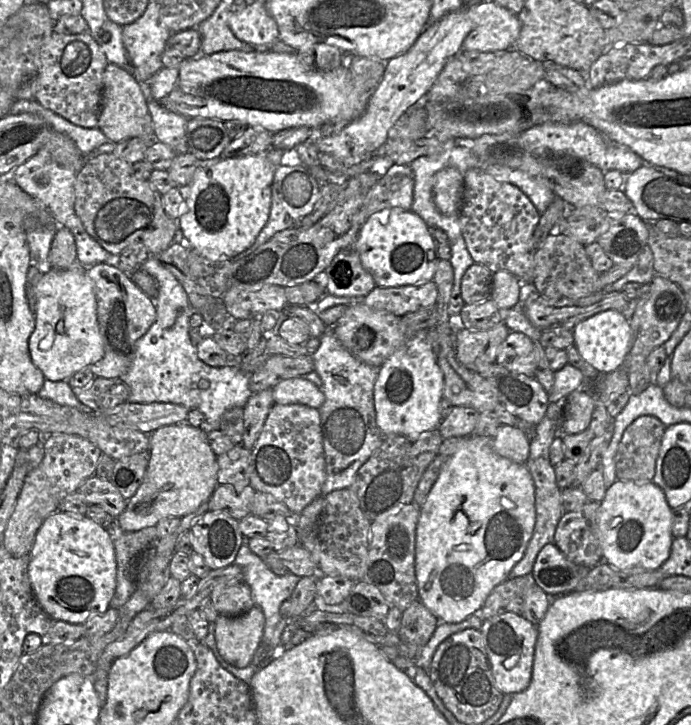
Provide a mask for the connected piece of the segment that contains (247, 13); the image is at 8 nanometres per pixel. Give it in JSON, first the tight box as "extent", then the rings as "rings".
{"extent":[229,1,279,45],"rings":[[[253,1],[243,10],[231,12],[229,26],[234,35],[251,45],[271,44],[279,39],[276,21],[266,5]]]}

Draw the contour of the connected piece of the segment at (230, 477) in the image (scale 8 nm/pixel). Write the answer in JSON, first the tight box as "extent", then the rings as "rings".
{"extent":[217,444,250,491],"rings":[[[236,444],[231,450],[217,456],[219,485],[232,485],[241,491],[250,485],[250,450]]]}

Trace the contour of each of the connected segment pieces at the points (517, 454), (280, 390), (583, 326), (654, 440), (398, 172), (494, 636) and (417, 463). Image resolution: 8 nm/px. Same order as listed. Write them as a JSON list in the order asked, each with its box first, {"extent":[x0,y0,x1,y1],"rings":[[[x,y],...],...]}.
[{"extent":[493,425,530,464],"rings":[[[501,425],[493,438],[493,448],[500,456],[516,463],[526,464],[530,452],[530,440],[516,426]]]},{"extent":[273,377,325,409],"rings":[[[305,377],[281,379],[273,388],[275,404],[303,404],[319,409],[325,396],[322,390]]]},{"extent":[573,310,632,374],"rings":[[[616,310],[599,312],[573,328],[574,345],[588,367],[599,373],[607,374],[619,369],[630,350],[632,331],[630,321]]]},{"extent":[615,415,666,482],"rings":[[[650,415],[635,419],[624,431],[615,457],[618,480],[650,482],[666,426]]]},{"extent":[364,164,414,219],"rings":[[[394,164],[367,192],[364,198],[366,219],[387,208],[411,210],[414,175],[410,165]]]},{"extent":[480,610,537,696],"rings":[[[505,610],[485,620],[480,631],[496,687],[511,696],[525,690],[532,677],[537,626],[521,614]]]},{"extent":[349,428,442,522],"rings":[[[439,428],[423,432],[417,440],[399,434],[384,436],[380,447],[359,468],[349,487],[356,495],[362,512],[371,522],[397,507],[413,502],[417,485],[438,454],[442,441]]]}]

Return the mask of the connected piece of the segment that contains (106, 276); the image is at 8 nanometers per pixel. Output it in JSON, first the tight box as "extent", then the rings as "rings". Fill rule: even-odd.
{"extent":[85,262,156,378],"rings":[[[104,262],[85,267],[94,288],[97,319],[104,348],[103,357],[87,367],[95,377],[119,378],[128,371],[133,362],[137,340],[156,320],[155,300],[132,281],[131,275],[124,273],[116,265]]]}

